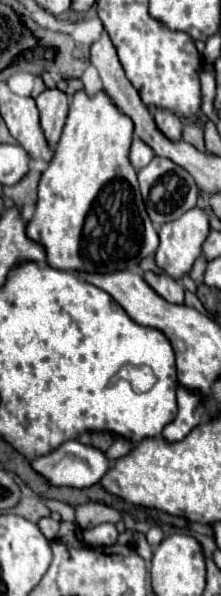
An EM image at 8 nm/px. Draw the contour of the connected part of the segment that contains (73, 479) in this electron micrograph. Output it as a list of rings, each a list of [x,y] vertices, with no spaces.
[[[69,440],[57,450],[31,460],[31,468],[51,486],[89,488],[101,482],[109,462],[101,450]]]

